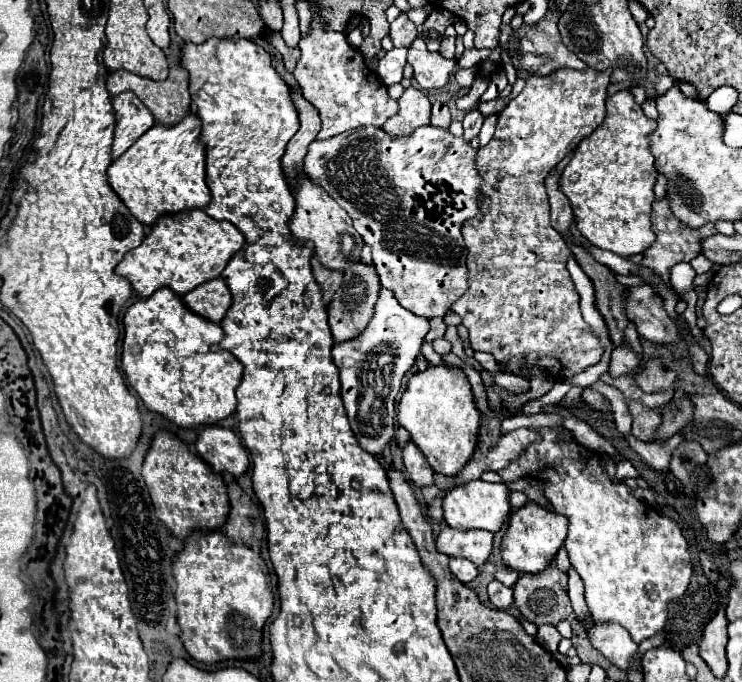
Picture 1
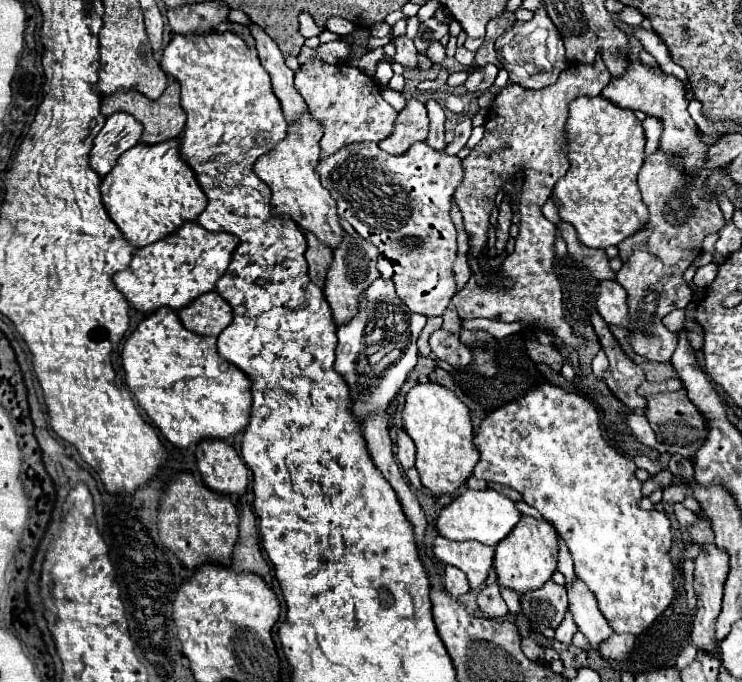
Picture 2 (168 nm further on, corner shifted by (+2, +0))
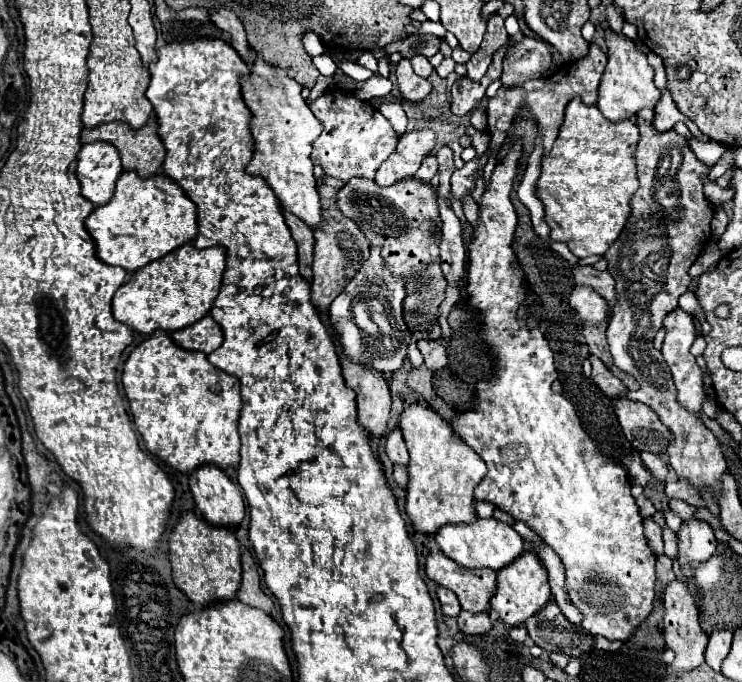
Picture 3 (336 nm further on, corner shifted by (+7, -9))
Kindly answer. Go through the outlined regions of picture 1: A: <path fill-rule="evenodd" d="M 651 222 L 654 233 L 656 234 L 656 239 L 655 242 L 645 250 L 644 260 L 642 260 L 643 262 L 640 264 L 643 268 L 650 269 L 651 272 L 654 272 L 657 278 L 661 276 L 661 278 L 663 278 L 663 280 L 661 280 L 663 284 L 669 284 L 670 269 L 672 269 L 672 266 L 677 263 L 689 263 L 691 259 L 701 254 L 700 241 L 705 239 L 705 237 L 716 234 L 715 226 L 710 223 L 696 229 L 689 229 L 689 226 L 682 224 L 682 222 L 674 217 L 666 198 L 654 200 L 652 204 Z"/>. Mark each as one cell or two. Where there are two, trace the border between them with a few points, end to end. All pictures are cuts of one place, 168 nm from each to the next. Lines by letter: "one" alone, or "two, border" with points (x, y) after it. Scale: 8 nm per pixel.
A: one

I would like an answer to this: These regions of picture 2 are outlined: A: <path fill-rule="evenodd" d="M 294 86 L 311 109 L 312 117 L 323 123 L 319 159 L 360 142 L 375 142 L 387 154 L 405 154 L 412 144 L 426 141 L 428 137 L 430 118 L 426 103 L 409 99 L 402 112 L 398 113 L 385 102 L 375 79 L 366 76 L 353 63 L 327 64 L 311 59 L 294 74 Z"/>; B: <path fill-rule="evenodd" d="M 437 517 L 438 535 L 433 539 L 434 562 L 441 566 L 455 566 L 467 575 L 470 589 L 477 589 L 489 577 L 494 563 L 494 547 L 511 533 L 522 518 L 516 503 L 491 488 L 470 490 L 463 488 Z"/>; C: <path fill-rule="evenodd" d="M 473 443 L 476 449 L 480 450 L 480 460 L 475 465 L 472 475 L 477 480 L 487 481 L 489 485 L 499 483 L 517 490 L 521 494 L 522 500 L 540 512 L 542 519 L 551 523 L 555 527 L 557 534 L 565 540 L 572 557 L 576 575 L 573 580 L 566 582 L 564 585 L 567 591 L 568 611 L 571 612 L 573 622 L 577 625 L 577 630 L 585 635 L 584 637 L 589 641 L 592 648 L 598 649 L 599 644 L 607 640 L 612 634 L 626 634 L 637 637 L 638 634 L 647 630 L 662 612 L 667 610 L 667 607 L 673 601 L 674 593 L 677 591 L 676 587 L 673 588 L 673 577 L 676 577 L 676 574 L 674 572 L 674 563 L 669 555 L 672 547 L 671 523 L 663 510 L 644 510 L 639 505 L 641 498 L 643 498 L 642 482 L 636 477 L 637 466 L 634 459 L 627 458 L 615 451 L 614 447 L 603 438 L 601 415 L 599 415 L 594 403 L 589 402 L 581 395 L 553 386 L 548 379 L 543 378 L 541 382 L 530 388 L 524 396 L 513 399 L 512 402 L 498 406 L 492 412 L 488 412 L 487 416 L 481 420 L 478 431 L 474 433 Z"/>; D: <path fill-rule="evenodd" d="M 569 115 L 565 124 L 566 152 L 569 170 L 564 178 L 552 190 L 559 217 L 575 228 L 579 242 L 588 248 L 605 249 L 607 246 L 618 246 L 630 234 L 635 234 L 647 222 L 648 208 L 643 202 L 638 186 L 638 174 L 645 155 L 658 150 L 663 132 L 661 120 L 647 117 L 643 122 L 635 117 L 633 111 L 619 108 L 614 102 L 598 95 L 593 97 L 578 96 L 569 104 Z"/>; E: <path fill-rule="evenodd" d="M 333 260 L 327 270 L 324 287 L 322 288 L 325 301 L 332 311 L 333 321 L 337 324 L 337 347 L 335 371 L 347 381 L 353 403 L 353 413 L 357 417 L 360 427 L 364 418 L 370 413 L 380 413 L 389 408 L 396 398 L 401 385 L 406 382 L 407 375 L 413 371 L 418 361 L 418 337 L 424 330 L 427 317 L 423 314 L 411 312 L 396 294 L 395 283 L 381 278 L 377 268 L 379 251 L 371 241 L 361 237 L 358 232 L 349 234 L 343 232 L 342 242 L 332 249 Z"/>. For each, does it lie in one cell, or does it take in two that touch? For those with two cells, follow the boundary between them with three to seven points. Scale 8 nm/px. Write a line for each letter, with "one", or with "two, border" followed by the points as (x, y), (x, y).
A: two, border (398, 113), (394, 119), (392, 134), (378, 144)
B: two, border (438, 535), (454, 541), (478, 541), (493, 547)
C: two, border (576, 577), (592, 593), (596, 599), (598, 610), (616, 633)
D: two, border (642, 122), (645, 138), (643, 152), (645, 154)
E: two, border (380, 277), (377, 277), (357, 298), (358, 304), (354, 315), (348, 321), (337, 325)

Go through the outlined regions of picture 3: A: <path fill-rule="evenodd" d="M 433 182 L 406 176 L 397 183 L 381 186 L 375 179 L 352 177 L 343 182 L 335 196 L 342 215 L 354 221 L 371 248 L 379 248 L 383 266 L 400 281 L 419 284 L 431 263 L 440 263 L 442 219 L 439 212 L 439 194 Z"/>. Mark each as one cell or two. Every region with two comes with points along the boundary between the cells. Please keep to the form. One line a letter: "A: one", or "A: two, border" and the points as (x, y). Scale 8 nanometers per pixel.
A: one

